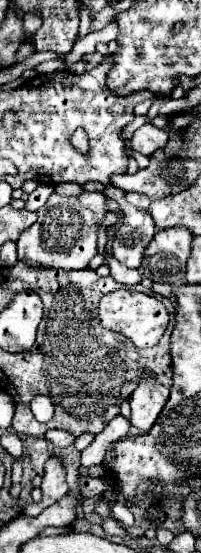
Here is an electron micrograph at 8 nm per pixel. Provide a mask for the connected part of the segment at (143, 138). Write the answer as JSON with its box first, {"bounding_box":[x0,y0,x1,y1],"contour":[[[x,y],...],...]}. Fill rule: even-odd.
{"bounding_box":[132,124,168,156],"contour":[[[144,124],[138,128],[132,136],[132,148],[144,156],[152,156],[158,148],[164,148],[168,144],[168,134],[154,124]]]}

